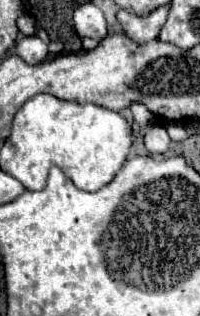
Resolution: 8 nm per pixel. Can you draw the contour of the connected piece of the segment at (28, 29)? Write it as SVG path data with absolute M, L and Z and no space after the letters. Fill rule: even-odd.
M21 16L17 20L17 28L23 36L33 36L35 34L35 20L31 16Z

